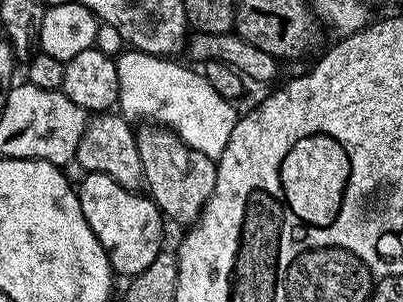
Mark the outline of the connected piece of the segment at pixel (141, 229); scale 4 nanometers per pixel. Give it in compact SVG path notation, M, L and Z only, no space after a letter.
M87 173L82 177L84 179L77 183L81 213L85 213L89 229L93 229L97 241L101 241L112 272L116 276L124 277L141 273L141 269L148 267L153 262L153 257L157 257L160 251L164 250L163 212L146 194L117 185L113 177L101 173Z

